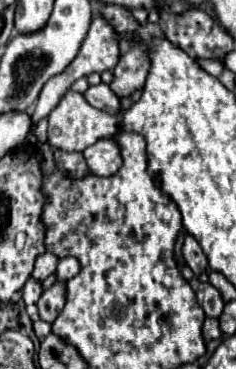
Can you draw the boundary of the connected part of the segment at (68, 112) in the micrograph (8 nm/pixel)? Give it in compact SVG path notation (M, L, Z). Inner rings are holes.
M68 91L54 107L54 111L48 115L48 143L54 149L62 149L62 151L84 151L88 145L94 145L98 139L114 137L118 129L120 129L118 117L94 109L84 99L82 93L74 93L74 91Z

